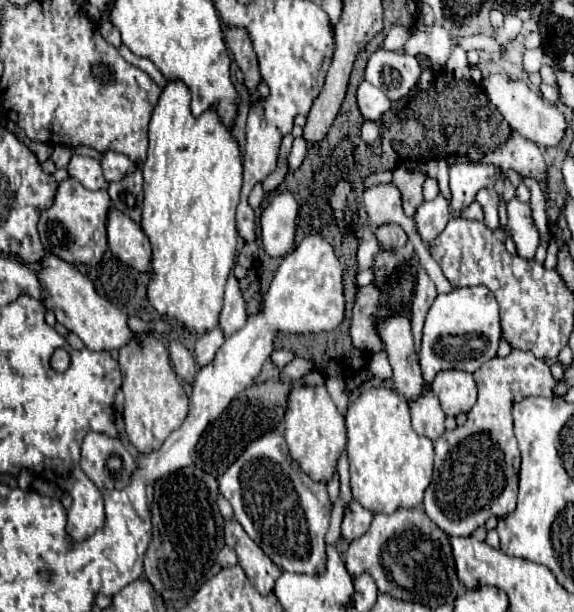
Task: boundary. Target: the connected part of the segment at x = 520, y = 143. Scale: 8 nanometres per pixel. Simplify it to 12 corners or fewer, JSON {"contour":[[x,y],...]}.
{"contour":[[514,128],[484,160],[546,184],[542,152]]}

